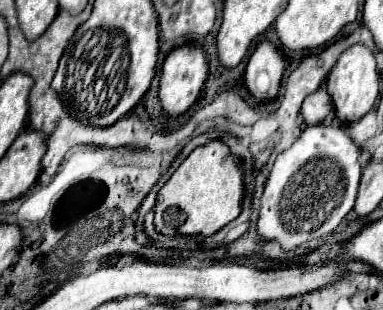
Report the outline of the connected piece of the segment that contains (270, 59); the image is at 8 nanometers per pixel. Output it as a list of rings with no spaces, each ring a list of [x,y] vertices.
[[[261,41],[249,57],[245,69],[245,83],[249,93],[259,101],[273,101],[279,95],[285,61],[281,53],[269,43]]]

